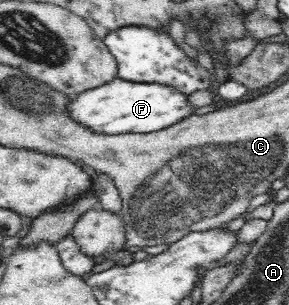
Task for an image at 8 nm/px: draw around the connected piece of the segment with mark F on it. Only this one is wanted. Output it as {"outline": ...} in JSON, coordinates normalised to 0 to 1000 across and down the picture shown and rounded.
{"outline":[[[408,256],[374,279],[291,298],[266,318],[242,344],[246,384],[291,403],[291,413],[308,413],[318,430],[363,443],[526,436],[678,377],[678,354],[654,338],[657,315],[588,279],[554,272],[460,272]]]}

